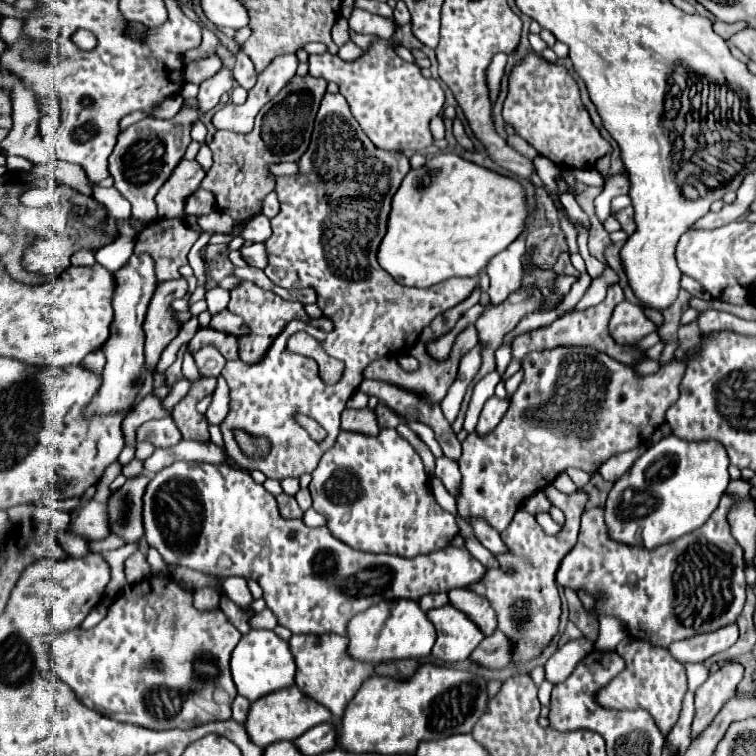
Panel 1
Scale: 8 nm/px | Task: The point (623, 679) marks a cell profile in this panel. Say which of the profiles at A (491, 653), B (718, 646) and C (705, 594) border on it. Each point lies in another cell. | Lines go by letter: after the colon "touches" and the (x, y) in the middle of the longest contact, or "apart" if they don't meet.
A: apart
B: touches (684, 662)
C: touches (649, 642)

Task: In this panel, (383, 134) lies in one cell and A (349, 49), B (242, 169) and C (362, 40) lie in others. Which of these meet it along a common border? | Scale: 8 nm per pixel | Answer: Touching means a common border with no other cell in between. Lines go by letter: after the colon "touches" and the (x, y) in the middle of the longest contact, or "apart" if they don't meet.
A: touches (348, 60)
B: touches (319, 77)
C: touches (371, 44)

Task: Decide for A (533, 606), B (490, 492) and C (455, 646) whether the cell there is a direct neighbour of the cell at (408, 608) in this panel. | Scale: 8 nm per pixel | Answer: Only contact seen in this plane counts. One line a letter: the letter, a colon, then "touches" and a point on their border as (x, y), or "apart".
A: apart
B: apart
C: touches (435, 632)

